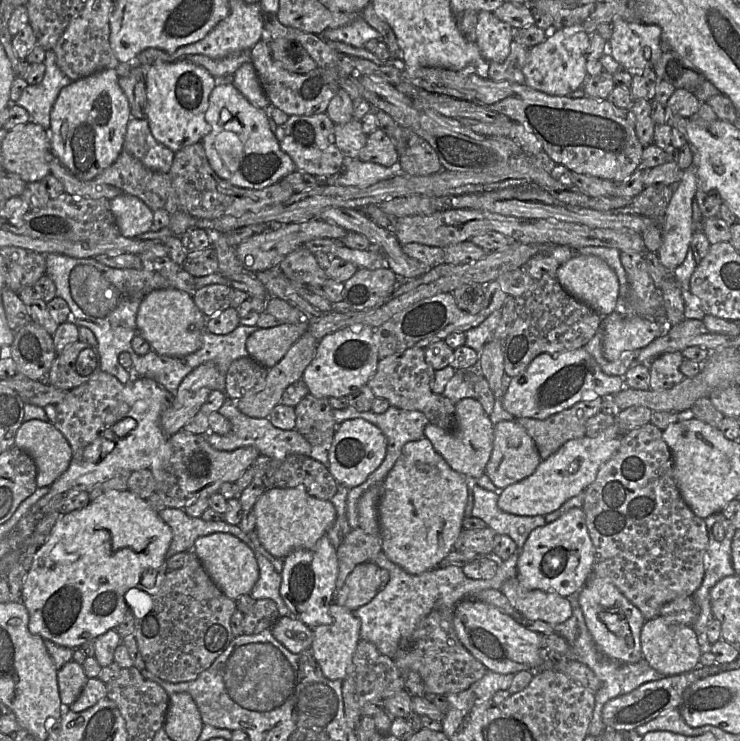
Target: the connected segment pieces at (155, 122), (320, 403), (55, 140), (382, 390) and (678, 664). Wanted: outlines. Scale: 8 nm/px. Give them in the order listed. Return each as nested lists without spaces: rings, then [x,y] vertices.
[[[183,58],[174,62],[154,62],[145,75],[147,121],[153,137],[173,152],[201,142],[211,131],[205,120],[210,95],[218,83],[204,67]]]
[[[306,395],[295,407],[296,427],[303,436],[313,430],[325,432],[338,426],[333,417],[333,408],[326,398]]]
[[[105,69],[90,76],[72,81],[62,88],[50,115],[50,142],[52,154],[78,179],[94,179],[111,166],[123,151],[128,123],[131,119],[129,101],[119,85],[116,69]]]
[[[409,348],[379,360],[374,376],[367,385],[375,397],[387,399],[391,406],[410,411],[420,411],[429,422],[440,428],[455,427],[455,405],[443,394],[432,391],[435,370],[425,359],[425,348]]]
[[[660,616],[645,622],[641,631],[641,650],[644,660],[664,677],[697,668],[702,654],[693,627],[669,623]]]

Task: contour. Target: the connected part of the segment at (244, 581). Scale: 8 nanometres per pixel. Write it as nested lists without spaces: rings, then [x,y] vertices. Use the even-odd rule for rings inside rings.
[[[223,532],[201,536],[194,542],[194,552],[212,581],[228,598],[235,600],[251,593],[259,578],[259,567],[253,550],[239,538]]]

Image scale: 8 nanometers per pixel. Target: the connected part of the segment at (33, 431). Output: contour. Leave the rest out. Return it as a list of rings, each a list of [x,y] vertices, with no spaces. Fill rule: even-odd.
[[[38,419],[24,421],[16,432],[15,446],[33,459],[37,468],[37,488],[50,487],[67,470],[72,460],[69,442],[50,421],[44,422]]]

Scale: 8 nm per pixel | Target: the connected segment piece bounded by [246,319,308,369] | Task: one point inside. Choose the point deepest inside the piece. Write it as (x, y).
(267, 346)

